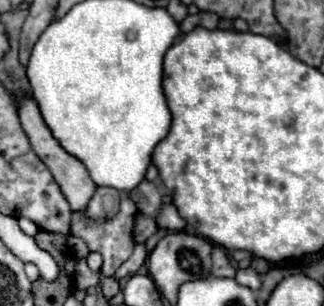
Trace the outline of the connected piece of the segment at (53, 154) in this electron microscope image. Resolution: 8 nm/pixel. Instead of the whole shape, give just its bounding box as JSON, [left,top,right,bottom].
[18,97,96,211]

